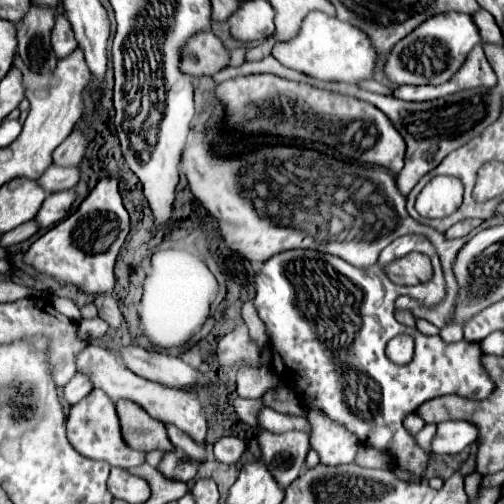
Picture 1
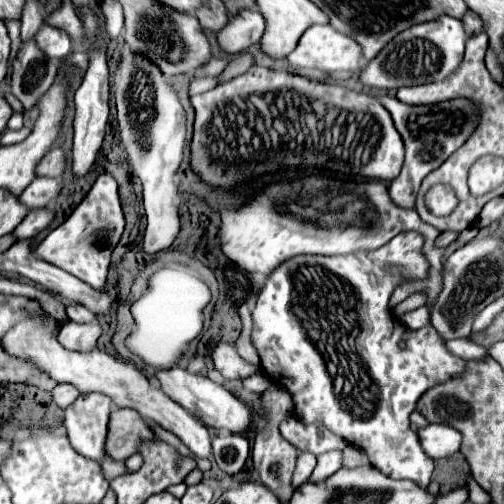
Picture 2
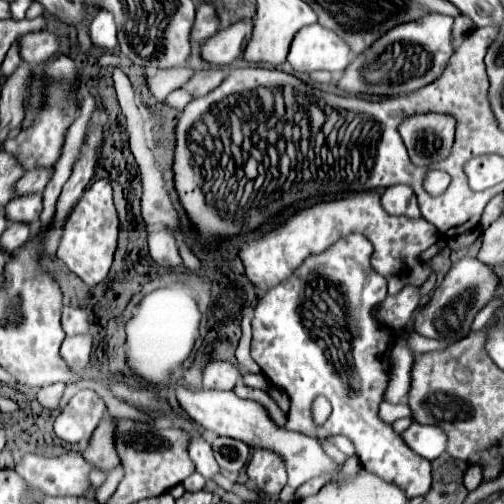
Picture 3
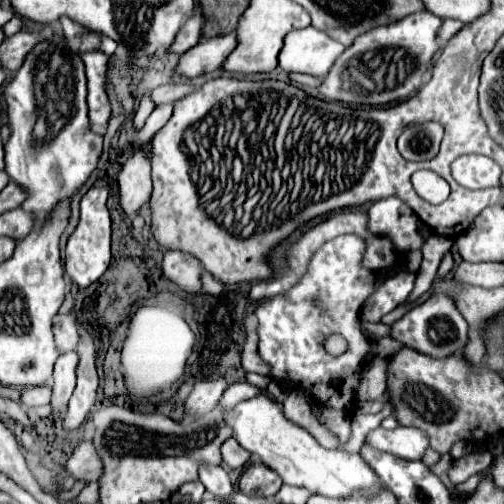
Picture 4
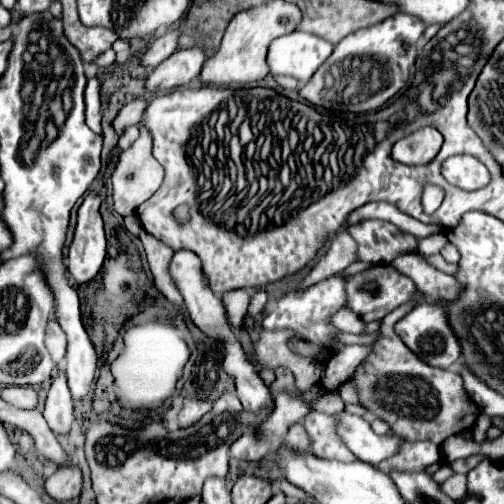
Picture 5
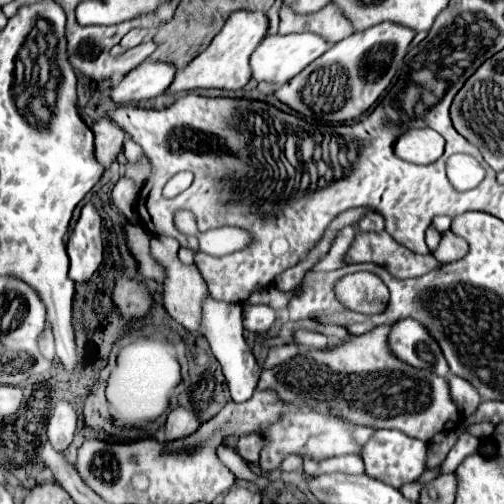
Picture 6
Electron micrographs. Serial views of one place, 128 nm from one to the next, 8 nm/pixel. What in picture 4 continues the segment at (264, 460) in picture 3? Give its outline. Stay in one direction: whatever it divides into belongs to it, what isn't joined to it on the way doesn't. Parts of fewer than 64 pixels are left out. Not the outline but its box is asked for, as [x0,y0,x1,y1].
[238,462,282,496]

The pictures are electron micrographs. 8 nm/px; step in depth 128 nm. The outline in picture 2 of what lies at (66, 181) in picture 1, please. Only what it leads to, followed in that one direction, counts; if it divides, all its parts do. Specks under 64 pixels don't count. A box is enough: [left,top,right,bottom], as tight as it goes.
[18,178,60,210]

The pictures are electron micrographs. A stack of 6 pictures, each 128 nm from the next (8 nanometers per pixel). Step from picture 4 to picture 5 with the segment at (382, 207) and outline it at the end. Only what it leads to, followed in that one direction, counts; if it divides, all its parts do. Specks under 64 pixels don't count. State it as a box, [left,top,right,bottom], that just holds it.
[348,220,418,264]

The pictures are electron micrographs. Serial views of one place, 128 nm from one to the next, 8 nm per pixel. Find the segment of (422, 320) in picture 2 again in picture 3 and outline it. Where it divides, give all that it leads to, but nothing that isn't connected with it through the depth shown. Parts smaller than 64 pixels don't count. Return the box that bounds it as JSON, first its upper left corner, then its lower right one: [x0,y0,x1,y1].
[374,286,420,330]

